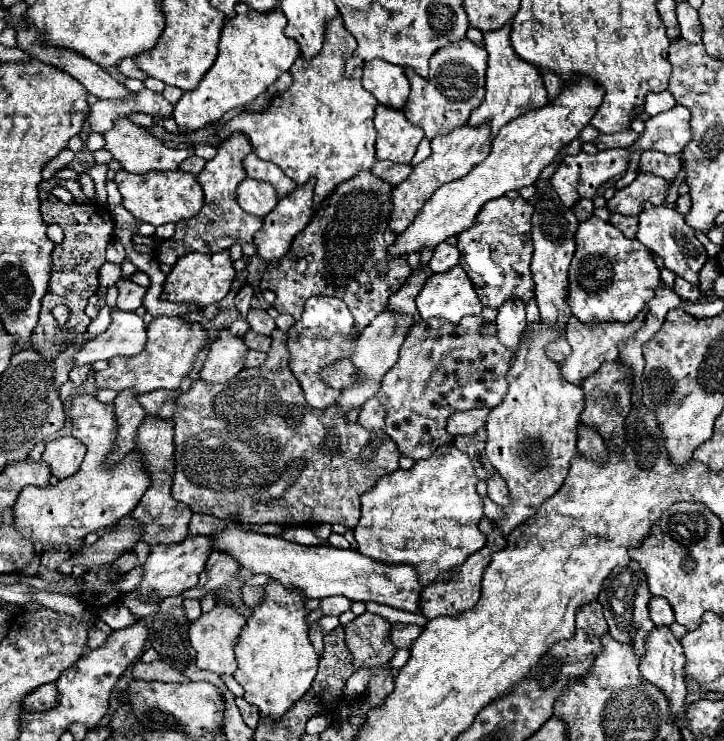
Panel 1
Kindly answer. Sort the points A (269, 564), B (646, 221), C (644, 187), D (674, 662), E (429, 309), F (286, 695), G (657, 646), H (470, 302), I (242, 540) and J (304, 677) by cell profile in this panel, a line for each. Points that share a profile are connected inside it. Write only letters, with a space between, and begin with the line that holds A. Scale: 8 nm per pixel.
A I
B
C
D G
E H
F J

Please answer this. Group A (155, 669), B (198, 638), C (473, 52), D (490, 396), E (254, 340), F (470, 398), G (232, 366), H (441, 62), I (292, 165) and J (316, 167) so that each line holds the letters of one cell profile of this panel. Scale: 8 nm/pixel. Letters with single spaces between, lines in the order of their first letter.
A
B
C H
D F
E
G
I J

